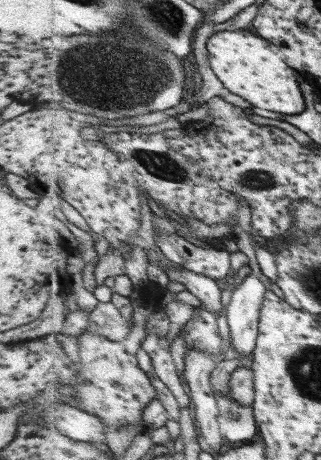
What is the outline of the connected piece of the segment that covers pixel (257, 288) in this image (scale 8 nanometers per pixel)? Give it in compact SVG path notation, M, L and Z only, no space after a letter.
M241 233L245 235L245 241L241 244L241 248L249 258L248 265L252 269L252 274L249 274L244 278L243 282L234 288L234 294L232 296L232 302L227 306L227 318L229 320L229 326L231 327L233 351L236 354L242 354L246 357L255 352L258 345L259 335L261 332L261 317L263 305L265 305L265 297L267 297L267 284L263 282L263 272L257 261L254 245L252 243L252 236L247 233Z

